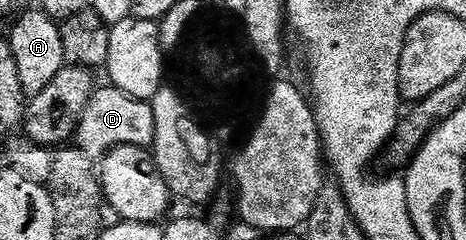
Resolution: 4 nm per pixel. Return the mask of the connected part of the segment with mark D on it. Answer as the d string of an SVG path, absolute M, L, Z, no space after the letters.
M105 85L104 88L93 90L92 100L86 105L84 115L80 118L79 125L76 126L74 136L75 146L93 157L103 157L115 147L143 147L151 148L156 142L156 118L151 106L145 100L135 99L126 93L122 93L118 88Z

